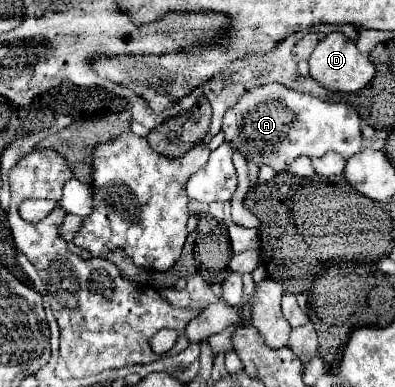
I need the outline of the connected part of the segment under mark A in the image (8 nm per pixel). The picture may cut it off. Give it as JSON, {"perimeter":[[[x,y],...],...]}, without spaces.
{"perimeter":[[[263,85],[243,95],[239,103],[225,113],[225,139],[233,143],[247,159],[257,165],[271,165],[275,171],[285,171],[289,161],[299,155],[321,157],[329,151],[345,159],[361,151],[361,117],[355,107],[347,103],[329,103],[313,95],[291,91],[283,85]]]}

